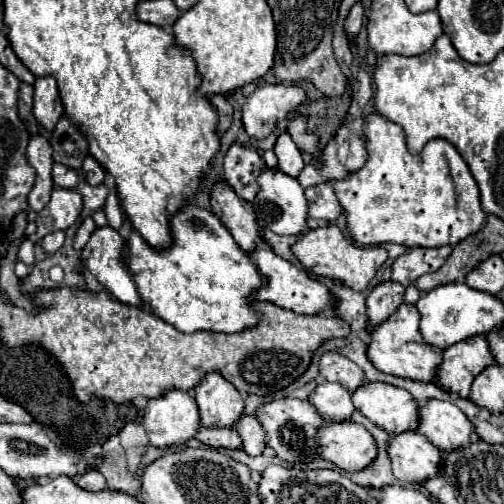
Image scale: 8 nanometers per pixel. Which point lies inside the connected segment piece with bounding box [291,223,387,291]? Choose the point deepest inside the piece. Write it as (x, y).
(326, 252)

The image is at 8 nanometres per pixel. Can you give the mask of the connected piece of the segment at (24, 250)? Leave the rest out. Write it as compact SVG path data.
M26 239L19 249L17 258L29 266L33 265L35 263L34 243Z

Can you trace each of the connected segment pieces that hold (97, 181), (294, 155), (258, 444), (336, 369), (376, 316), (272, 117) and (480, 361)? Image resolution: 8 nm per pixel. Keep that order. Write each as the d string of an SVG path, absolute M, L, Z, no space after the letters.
M87 157L87 159L83 161L81 173L83 173L83 177L87 179L87 183L93 185L93 187L101 185L103 179L105 179L105 171L103 171L103 167L101 167L93 157Z
M281 133L277 143L275 143L275 155L279 159L279 171L285 173L285 175L293 175L293 177L299 177L301 169L305 167L303 159L301 159L301 153L297 149L297 145L293 143L293 139L289 137L289 133Z
M243 415L235 423L235 429L243 439L243 451L247 455L261 455L263 453L263 449L265 449L265 429L261 427L261 423L257 423L257 417Z
M325 353L321 357L321 369L319 369L319 373L327 381L341 383L351 393L357 391L357 387L361 387L361 383L367 383L365 373L353 361L349 361L341 353Z
M387 281L377 285L371 295L367 297L367 325L369 329L377 327L377 323L385 323L393 311L403 303L405 289L399 283Z
M271 83L257 87L243 105L243 127L249 137L263 141L287 113L297 111L305 101L307 93L301 85Z
M477 335L443 351L443 363L437 371L437 379L451 393L467 399L473 379L493 363L495 359L489 351L489 341L483 335Z

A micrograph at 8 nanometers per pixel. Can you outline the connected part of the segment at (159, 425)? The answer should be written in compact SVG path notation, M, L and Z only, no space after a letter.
M173 389L159 399L149 399L143 415L143 427L153 447L187 445L197 435L199 409L191 393Z

